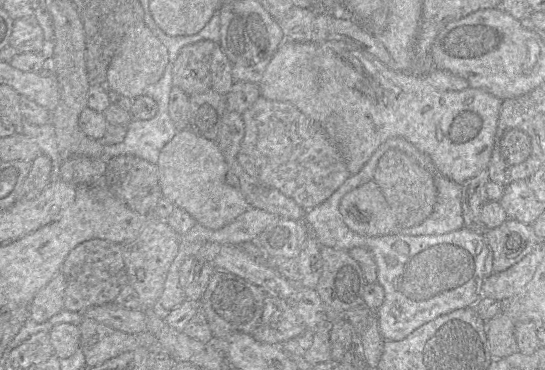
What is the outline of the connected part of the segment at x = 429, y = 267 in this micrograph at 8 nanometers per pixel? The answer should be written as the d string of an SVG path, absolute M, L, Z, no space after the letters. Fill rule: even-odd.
M401 137L390 138L381 144L360 172L351 175L326 201L317 207L307 210L304 222L308 225L310 234L321 246L341 250L351 250L355 247L367 249L373 255L377 265L377 282L383 287L385 297L382 305L375 311L379 322L379 330L385 341L400 341L422 325L448 314L457 309L474 306L482 296L482 285L486 279L485 261L488 255L488 244L484 234L470 231L466 227L441 235L402 235L388 234L380 236L363 236L352 231L344 222L339 207L342 198L353 189L374 180L375 170L380 158L389 149L398 149L415 160L432 175L438 171L431 158L418 150L413 144ZM404 242L409 248L407 254L400 253L396 244Z

